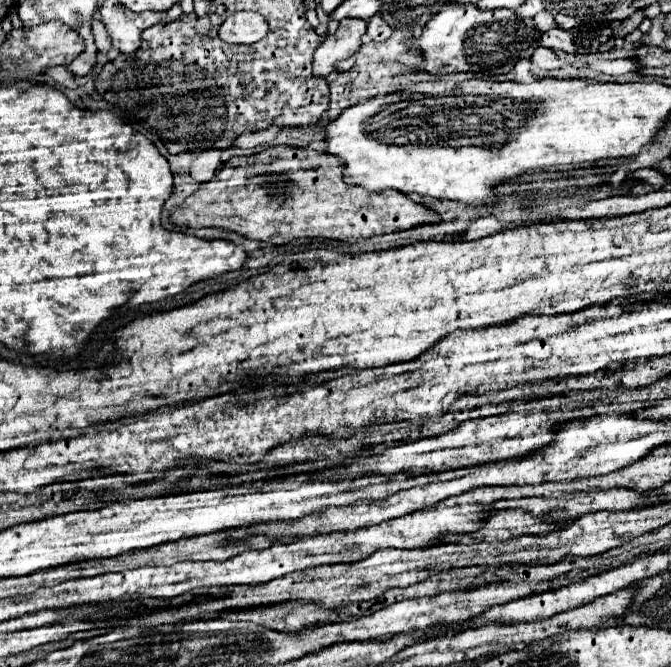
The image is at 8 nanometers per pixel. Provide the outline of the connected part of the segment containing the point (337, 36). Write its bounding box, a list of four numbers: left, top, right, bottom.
[313,19,367,77]

